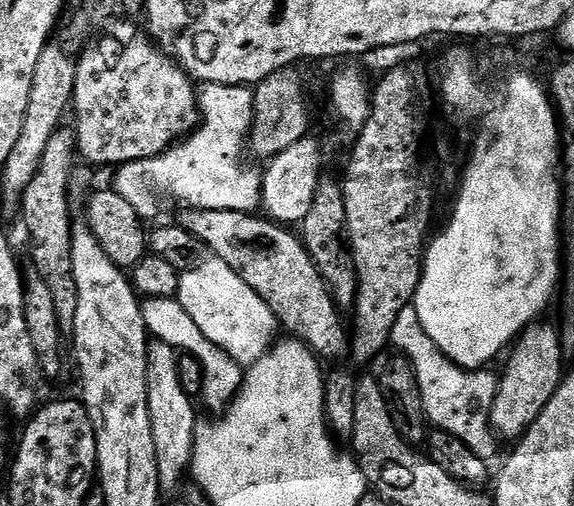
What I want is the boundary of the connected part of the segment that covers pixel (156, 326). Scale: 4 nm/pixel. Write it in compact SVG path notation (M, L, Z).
M143 298L141 305L144 325L155 340L172 345L175 351L183 355L191 355L196 357L196 361L200 361L204 373L201 402L206 402L215 413L225 411L234 396L242 389L243 364L237 363L231 355L224 353L224 349L212 345L212 341L208 341L208 337L200 331L200 325L196 325L196 321L192 321L192 317L188 317L184 305L180 305L177 298Z

